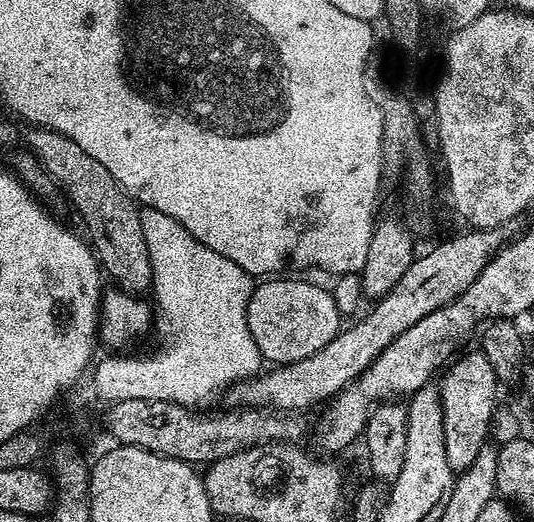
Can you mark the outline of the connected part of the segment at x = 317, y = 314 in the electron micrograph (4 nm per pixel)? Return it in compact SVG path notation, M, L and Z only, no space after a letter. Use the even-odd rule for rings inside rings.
M266 278L255 287L246 307L246 322L252 342L260 350L263 361L274 366L291 364L316 354L340 331L340 313L333 291L309 284L306 280Z

